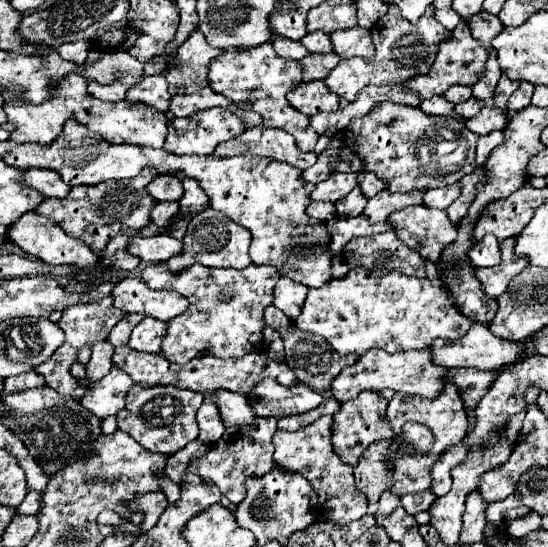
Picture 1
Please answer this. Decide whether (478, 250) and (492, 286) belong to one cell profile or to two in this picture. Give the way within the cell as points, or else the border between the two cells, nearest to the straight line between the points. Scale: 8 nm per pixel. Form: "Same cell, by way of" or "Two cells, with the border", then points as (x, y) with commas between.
Two cells, with the border (474, 267), (491, 267), (500, 264), (502, 262), (500, 243)

